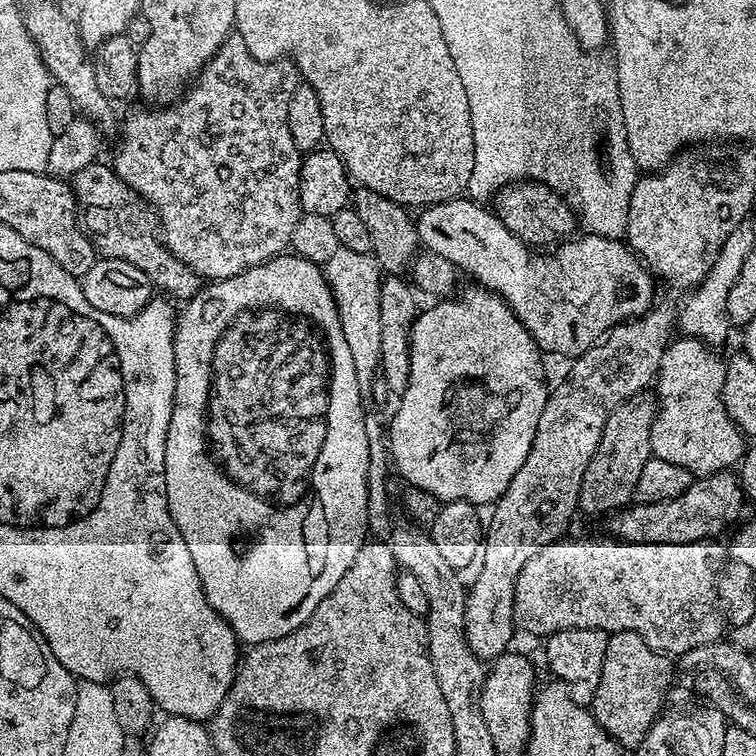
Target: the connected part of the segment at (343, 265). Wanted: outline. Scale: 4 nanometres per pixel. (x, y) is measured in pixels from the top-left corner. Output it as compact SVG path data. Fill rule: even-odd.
M340 247L334 250L330 262L322 265L322 271L332 286L332 295L336 298L342 334L346 334L346 346L350 346L350 354L354 357L354 370L360 381L368 382L372 375L380 372L382 350L382 321L378 315L382 279L380 264L371 254L358 254L355 250Z

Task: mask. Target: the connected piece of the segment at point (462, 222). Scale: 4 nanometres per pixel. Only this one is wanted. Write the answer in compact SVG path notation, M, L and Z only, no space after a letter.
M457 198L454 200L447 200L446 202L438 202L437 204L430 204L427 208L419 209L418 215L415 217L416 233L420 239L421 245L427 251L434 254L442 254L442 258L446 258L446 262L450 262L461 273L464 272L468 276L473 276L475 283L481 288L488 288L491 292L498 293L505 302L512 308L512 312L522 322L522 326L526 326L526 330L531 334L532 340L536 343L537 348L541 353L548 354L553 352L556 356L568 356L567 358L575 358L581 356L586 350L590 350L603 340L604 335L612 329L618 327L620 324L625 324L627 320L634 320L637 316L643 316L649 308L653 307L654 300L652 295L655 294L656 288L654 277L648 271L648 265L628 247L623 239L611 240L605 236L594 236L591 234L584 234L581 240L577 238L569 238L559 246L553 247L551 250L533 250L529 245L524 244L518 239L515 234L507 228L501 221L500 217L496 215L495 211L488 212L483 203L477 202L471 198Z

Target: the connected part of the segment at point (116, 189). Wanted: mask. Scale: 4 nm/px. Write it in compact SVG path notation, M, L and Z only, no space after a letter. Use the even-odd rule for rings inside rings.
M95 162L83 166L70 177L70 185L76 196L80 226L103 259L125 260L130 262L130 266L138 266L138 270L150 278L153 289L160 291L161 288L164 291L161 293L171 294L180 302L191 300L200 291L201 277L193 268L174 258L161 240L158 220L148 201L133 188L128 188L107 163Z

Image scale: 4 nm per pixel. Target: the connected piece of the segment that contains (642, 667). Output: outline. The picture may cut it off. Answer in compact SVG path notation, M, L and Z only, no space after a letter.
M633 632L611 633L606 642L606 658L602 658L602 678L590 705L592 717L610 734L621 749L634 750L646 738L650 726L660 717L669 699L673 661L662 652L655 652Z

